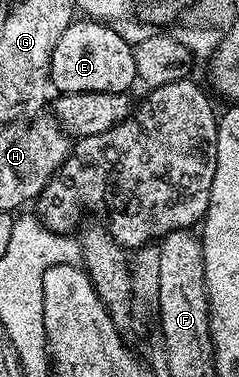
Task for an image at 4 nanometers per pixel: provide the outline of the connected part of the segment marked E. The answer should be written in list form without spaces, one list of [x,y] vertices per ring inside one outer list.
[[[90,18],[71,21],[51,55],[51,83],[60,93],[127,92],[130,84],[136,83],[134,47],[111,28],[110,23]]]

